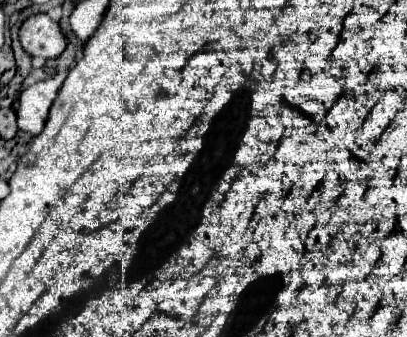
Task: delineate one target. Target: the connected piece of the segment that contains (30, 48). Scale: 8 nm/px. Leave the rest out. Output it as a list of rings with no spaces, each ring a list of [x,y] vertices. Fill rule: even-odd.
[[[46,13],[32,15],[20,27],[20,43],[30,57],[56,59],[66,47],[66,39],[60,25],[52,21]]]

